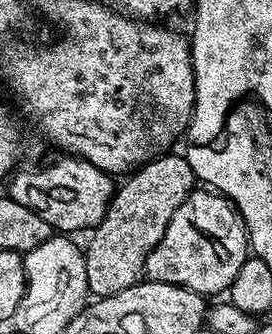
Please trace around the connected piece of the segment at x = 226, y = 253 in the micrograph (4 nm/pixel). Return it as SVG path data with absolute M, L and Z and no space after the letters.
M195 188L176 208L176 216L168 220L164 236L146 261L145 277L152 282L183 286L203 296L229 291L240 264L248 257L246 223L229 198L210 188Z

